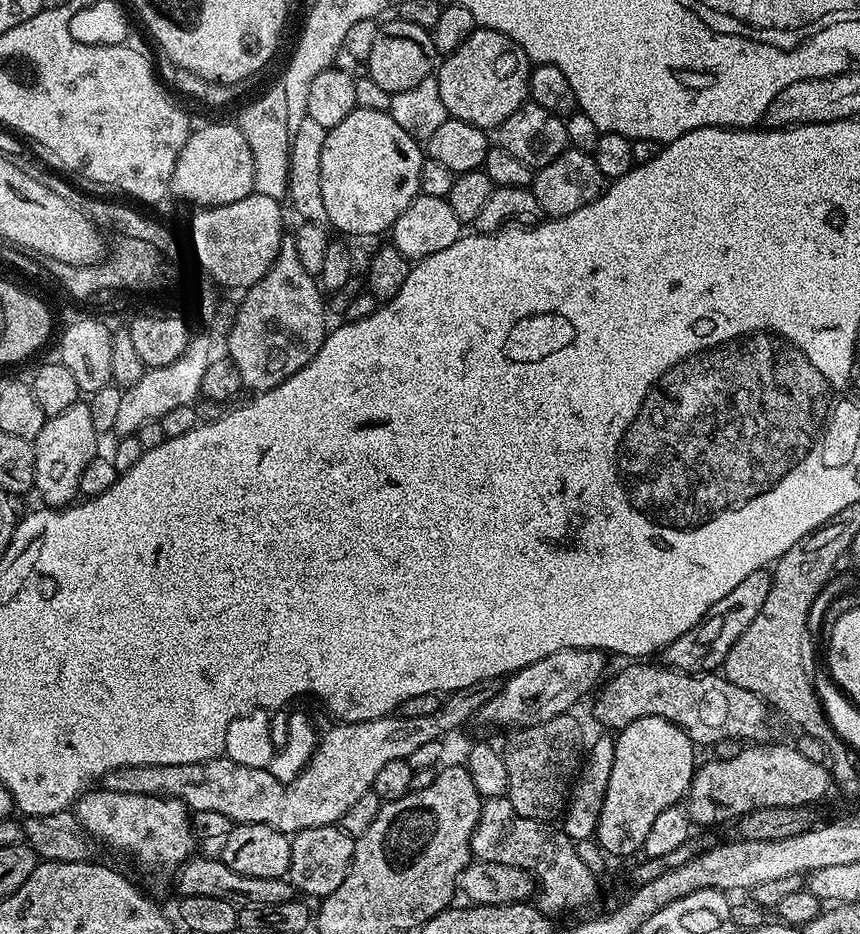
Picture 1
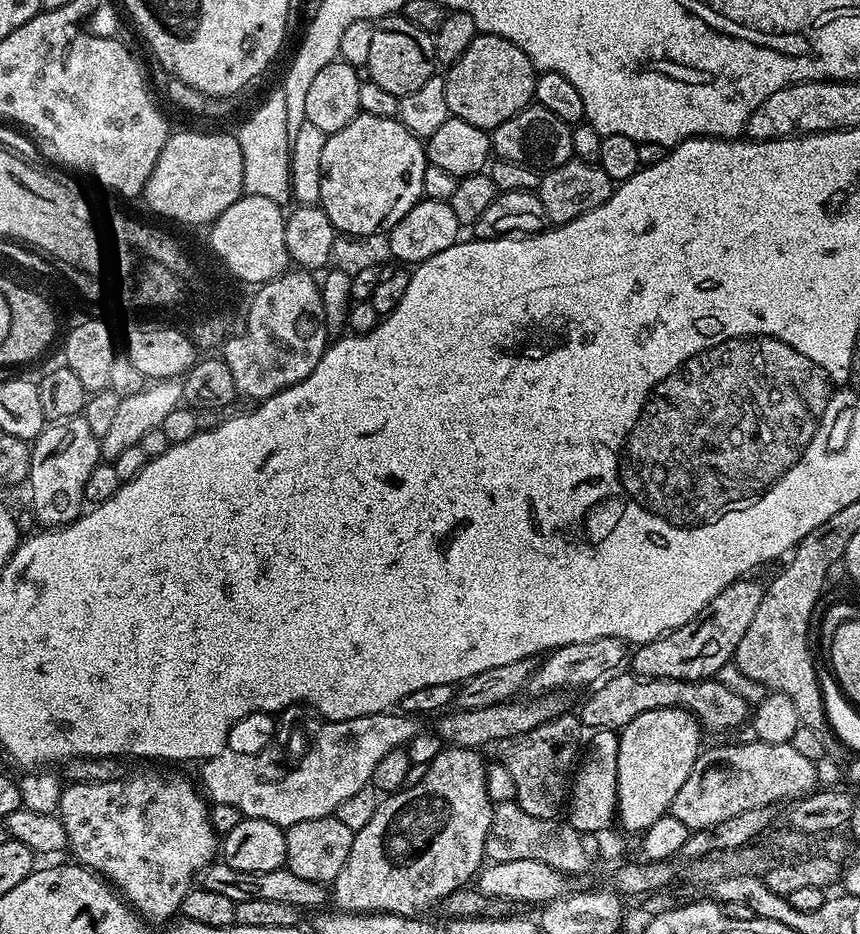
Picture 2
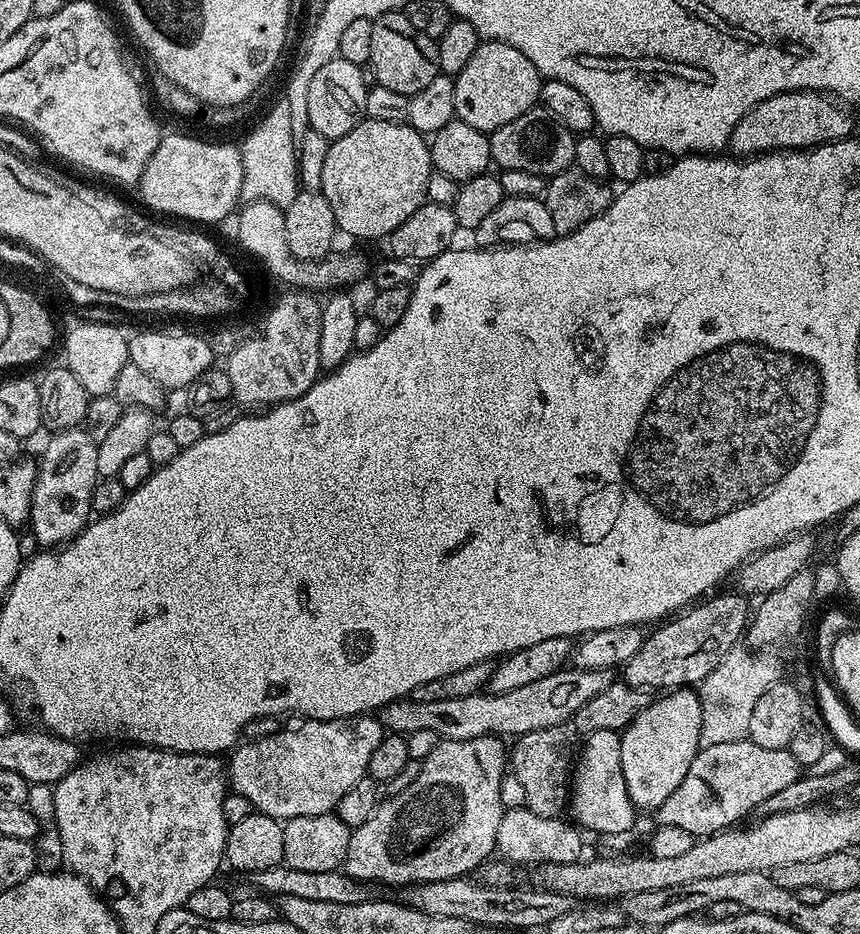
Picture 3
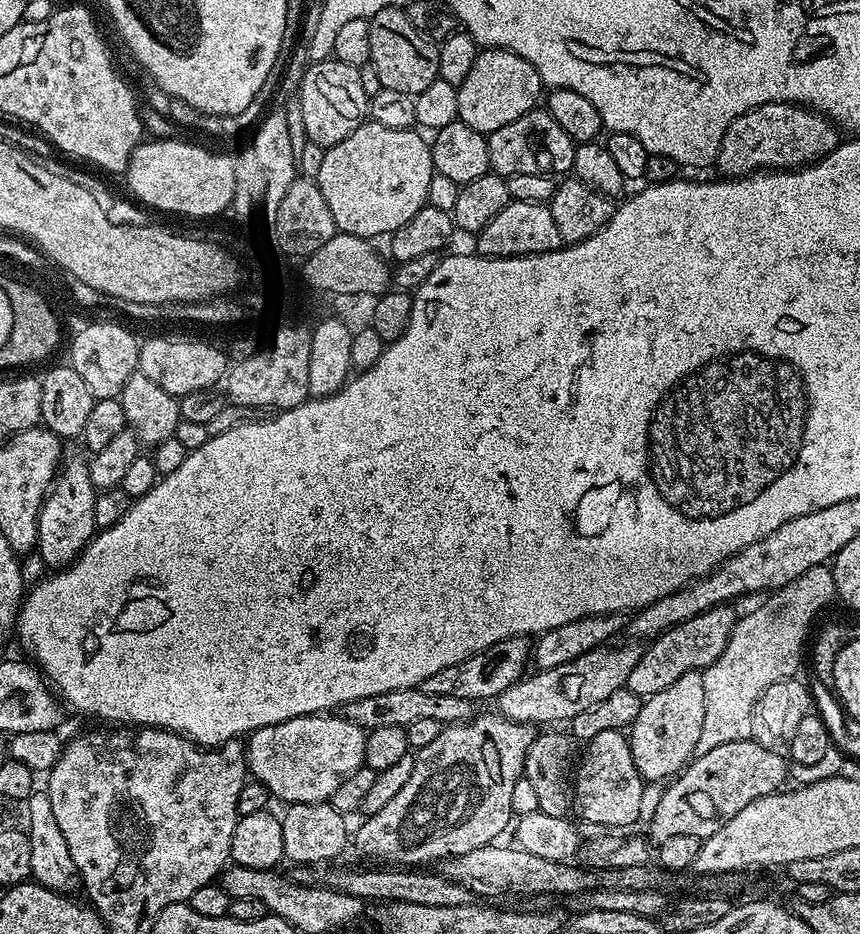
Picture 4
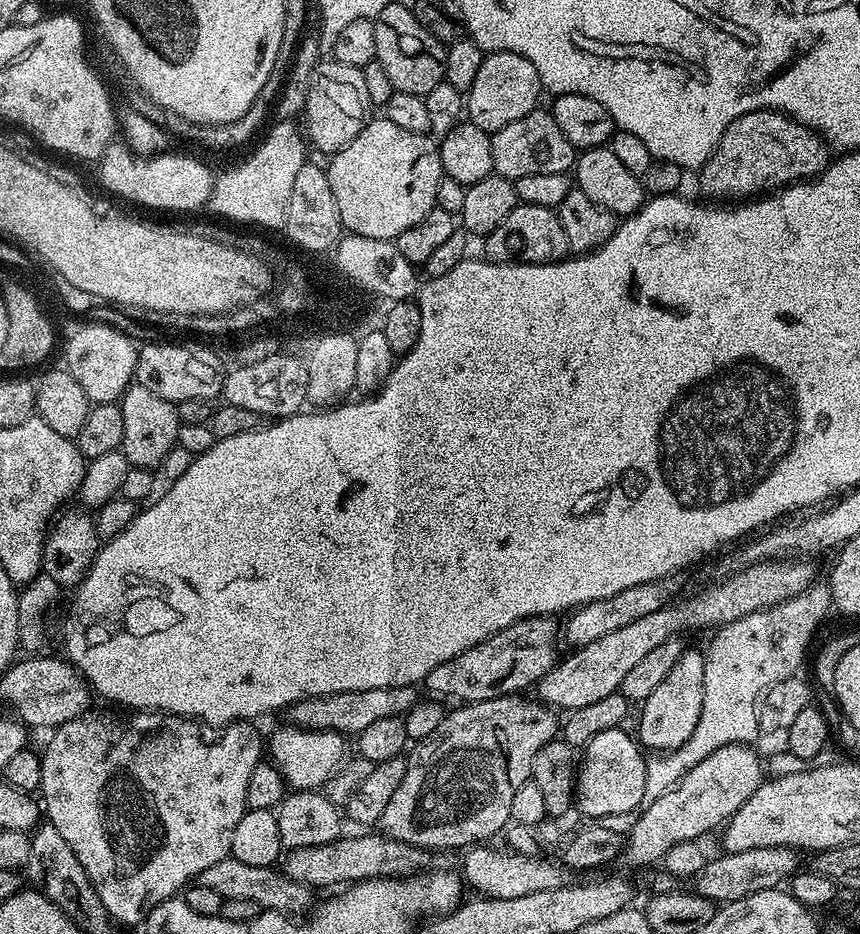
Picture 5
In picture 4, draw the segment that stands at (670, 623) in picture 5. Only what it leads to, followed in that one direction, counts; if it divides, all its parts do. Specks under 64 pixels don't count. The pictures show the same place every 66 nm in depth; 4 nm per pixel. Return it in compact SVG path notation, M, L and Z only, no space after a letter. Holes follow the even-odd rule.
M636 642L623 643L617 648L601 646L582 654L582 658L574 658L574 662L533 671L533 676L525 675L494 697L495 711L504 719L519 724L552 726L555 720L571 722L574 714L582 714L582 710L604 701L608 695L614 694L614 690L627 685L630 670L634 670L634 665L638 663L642 648Z

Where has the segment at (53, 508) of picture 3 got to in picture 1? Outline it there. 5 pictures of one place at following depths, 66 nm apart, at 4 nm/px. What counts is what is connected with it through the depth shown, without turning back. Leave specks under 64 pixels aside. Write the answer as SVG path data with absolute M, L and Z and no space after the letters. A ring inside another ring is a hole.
M77 402L70 410L62 410L62 414L47 417L42 430L35 438L36 457L34 458L35 491L49 508L63 508L77 499L80 491L82 470L86 470L86 462L90 462L98 454L96 448L98 435L91 422L91 412L87 403Z

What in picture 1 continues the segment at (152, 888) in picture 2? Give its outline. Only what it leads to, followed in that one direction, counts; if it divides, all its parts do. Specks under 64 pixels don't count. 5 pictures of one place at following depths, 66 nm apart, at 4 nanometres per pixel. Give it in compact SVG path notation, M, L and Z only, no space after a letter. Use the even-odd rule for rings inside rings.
M89 790L76 801L74 811L88 835L93 841L109 844L116 852L125 852L133 856L144 868L152 872L160 872L163 868L179 869L185 860L189 859L197 851L198 845L192 833L192 817L190 810L181 800L169 800L158 796L146 796L144 794L122 794L107 790Z

